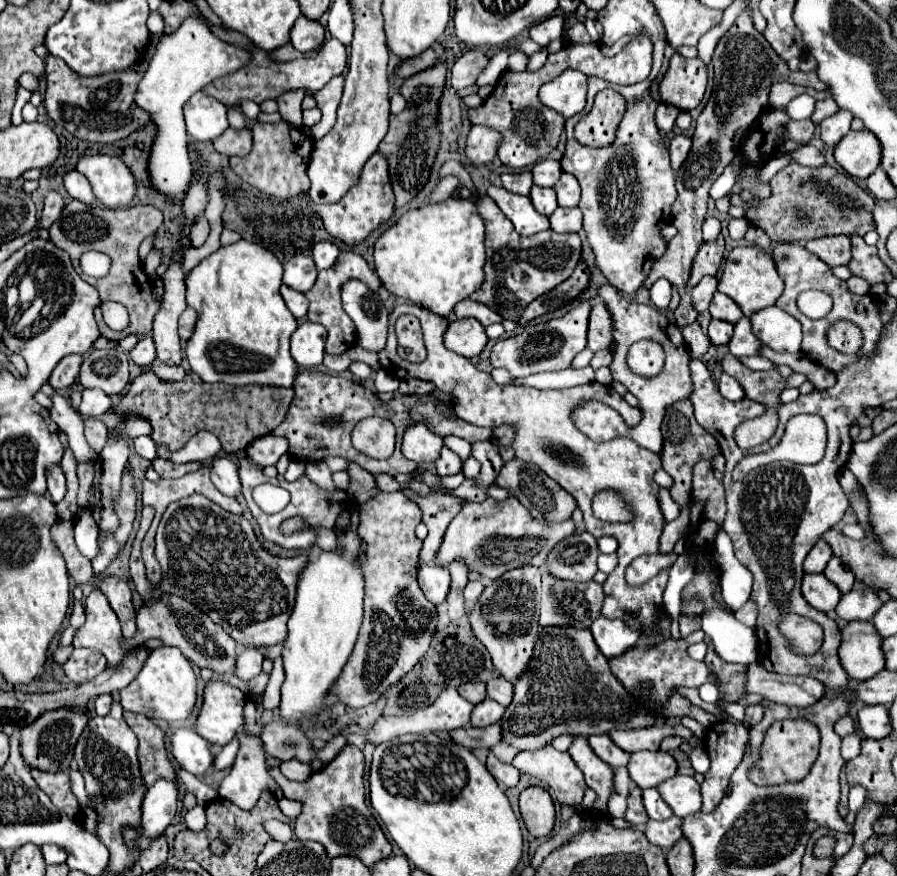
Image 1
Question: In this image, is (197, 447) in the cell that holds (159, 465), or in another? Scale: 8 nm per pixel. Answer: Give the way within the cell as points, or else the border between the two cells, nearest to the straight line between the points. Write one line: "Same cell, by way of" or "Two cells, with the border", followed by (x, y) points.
Two cells, with the border (157, 456), (161, 457), (162, 459), (168, 459), (168, 461), (173, 461), (176, 463), (189, 463), (196, 461), (202, 462)

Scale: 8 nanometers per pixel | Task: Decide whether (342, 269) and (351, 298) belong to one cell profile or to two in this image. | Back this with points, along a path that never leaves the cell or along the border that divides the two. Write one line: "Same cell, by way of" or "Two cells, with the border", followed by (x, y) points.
Two cells, with the border (357, 344), (355, 325), (352, 318), (344, 311), (342, 305), (341, 288), (346, 284), (346, 281), (357, 279), (363, 281), (369, 288), (376, 289)

